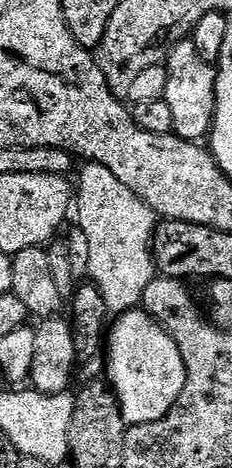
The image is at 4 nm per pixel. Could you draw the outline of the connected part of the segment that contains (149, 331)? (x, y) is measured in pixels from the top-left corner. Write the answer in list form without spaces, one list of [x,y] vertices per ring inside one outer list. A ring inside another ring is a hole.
[[[142,308],[128,310],[114,319],[105,342],[106,358],[106,377],[128,426],[149,424],[164,418],[173,404],[177,404],[187,383],[185,360],[181,360],[177,344],[162,324]]]

